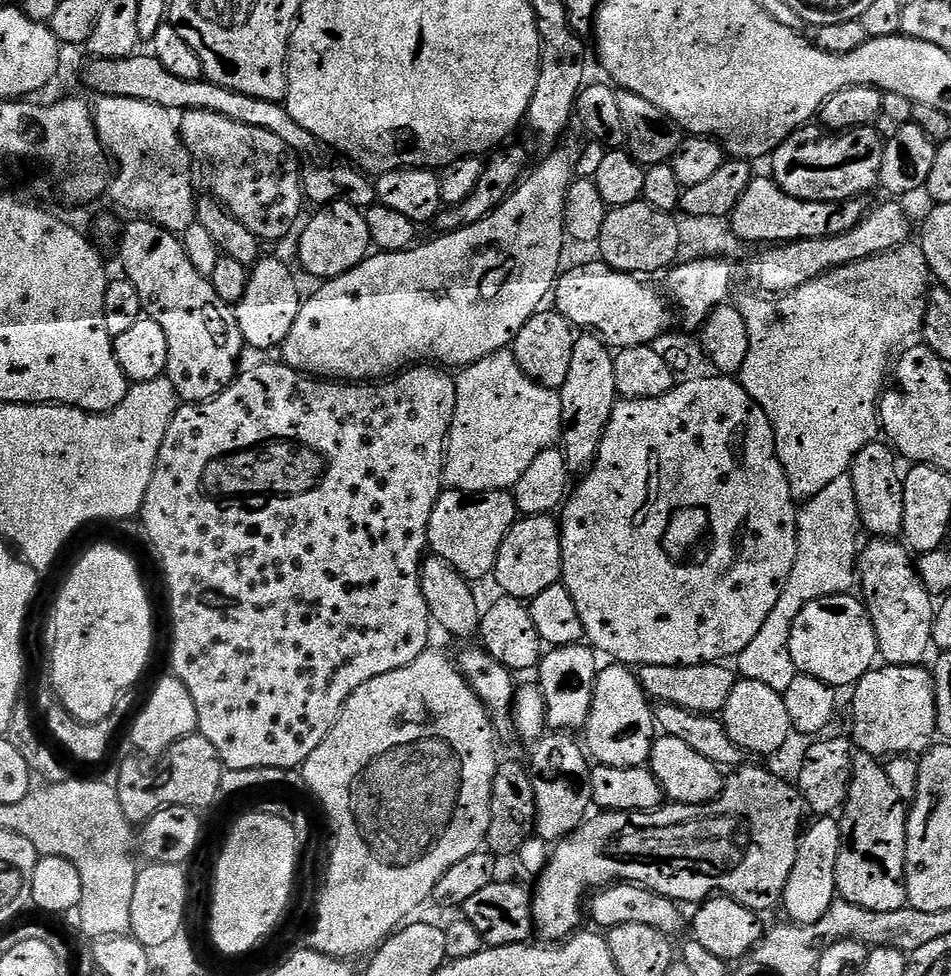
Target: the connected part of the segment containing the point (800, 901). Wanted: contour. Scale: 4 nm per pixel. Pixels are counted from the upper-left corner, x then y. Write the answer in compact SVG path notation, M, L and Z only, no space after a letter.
M820 818L812 829L803 833L798 854L794 862L794 870L786 882L782 909L789 921L794 924L813 924L830 910L837 900L836 867L840 853L840 820L836 818Z

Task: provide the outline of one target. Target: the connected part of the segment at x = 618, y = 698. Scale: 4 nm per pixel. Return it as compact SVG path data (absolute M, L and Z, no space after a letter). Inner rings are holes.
M615 662L596 673L596 685L588 723L582 729L586 752L596 764L615 768L638 768L649 763L658 736L654 704L644 693L639 675L631 667ZM588 743L588 744L587 744Z

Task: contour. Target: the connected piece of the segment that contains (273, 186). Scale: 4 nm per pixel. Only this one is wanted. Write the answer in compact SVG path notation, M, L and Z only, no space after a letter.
M187 109L178 120L180 139L188 147L193 161L208 171L212 179L211 191L217 200L237 216L261 241L280 240L292 232L300 211L306 208L306 172L300 163L301 157L278 134L270 134L270 130L262 130L258 126L246 126L242 122L234 122L214 110Z

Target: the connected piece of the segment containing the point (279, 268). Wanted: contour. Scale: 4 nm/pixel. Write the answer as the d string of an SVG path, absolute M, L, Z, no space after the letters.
M261 258L251 265L246 294L235 305L236 321L242 330L242 338L249 349L264 352L267 348L279 349L290 330L294 330L294 318L302 303L300 288L292 272L280 260Z

